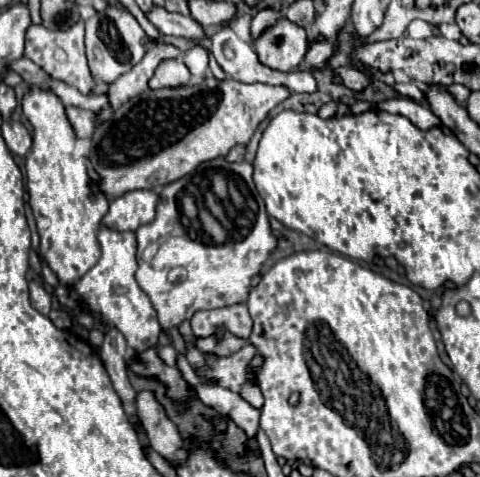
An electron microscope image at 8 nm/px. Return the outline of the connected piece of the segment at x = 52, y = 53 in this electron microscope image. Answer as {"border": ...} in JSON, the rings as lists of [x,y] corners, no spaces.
{"border":[[[83,20],[73,24],[69,30],[47,30],[45,26],[31,24],[25,34],[25,56],[39,64],[49,76],[63,80],[71,86],[75,86],[83,94],[91,94],[91,88],[95,80],[91,78],[91,72],[87,70],[85,60],[85,44],[83,44]]]}

